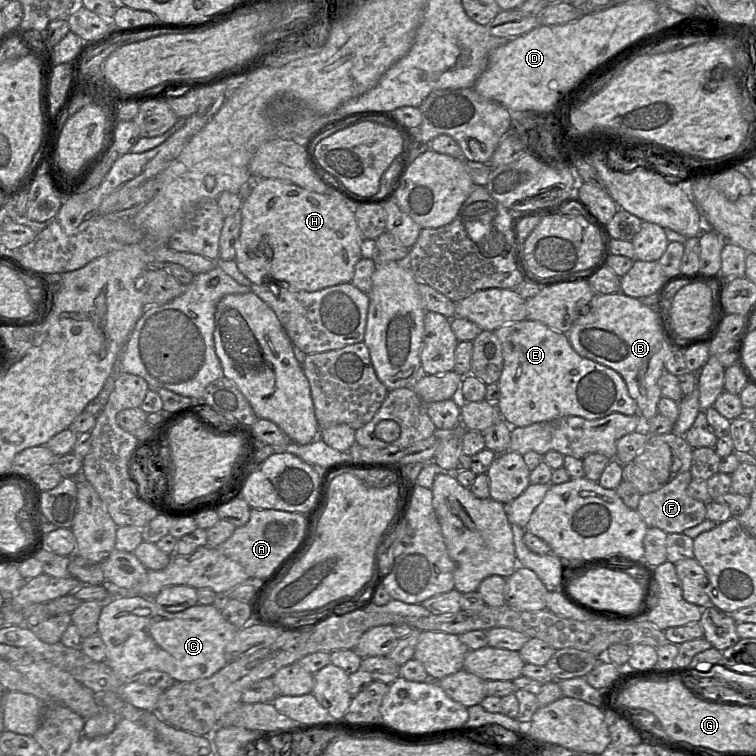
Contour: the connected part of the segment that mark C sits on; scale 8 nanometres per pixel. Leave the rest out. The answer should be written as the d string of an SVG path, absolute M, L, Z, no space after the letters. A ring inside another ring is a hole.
M115 591L114 595L103 603L99 619L97 633L101 637L106 647L106 660L105 662L120 676L120 687L130 680L135 680L135 677L145 670L159 670L167 673L174 679L175 682L190 682L198 679L208 678L218 672L226 664L225 648L227 644L234 638L238 628L228 622L214 605L202 605L197 603L180 612L167 612L153 601L153 597L143 597L136 594L128 594L126 592Z

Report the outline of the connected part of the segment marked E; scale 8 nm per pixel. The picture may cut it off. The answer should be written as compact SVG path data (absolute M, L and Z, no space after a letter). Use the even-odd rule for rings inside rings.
M528 319L506 324L494 332L501 343L503 355L496 406L510 427L526 427L564 416L595 420L612 413L639 413L622 376L607 366L580 356L566 333Z

